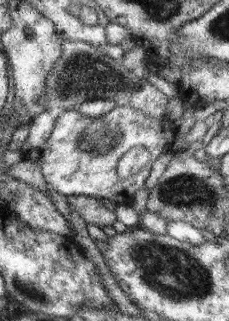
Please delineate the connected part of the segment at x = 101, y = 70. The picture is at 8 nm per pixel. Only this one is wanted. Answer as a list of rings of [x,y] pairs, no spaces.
[[[64,39],[62,54],[48,74],[42,92],[36,101],[46,110],[78,109],[82,102],[91,99],[111,99],[117,105],[129,105],[150,117],[165,118],[165,108],[169,98],[157,87],[144,79],[139,72],[129,71],[122,60],[110,58],[101,48],[89,43]]]

